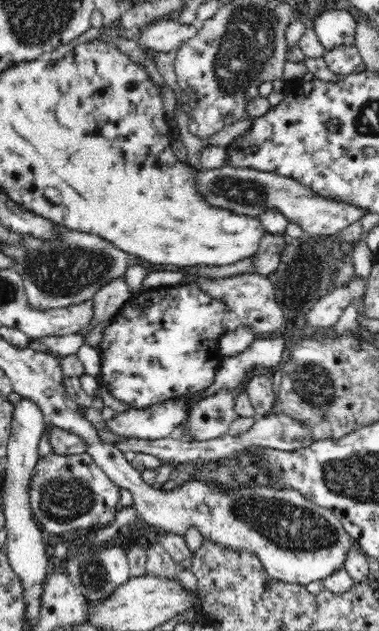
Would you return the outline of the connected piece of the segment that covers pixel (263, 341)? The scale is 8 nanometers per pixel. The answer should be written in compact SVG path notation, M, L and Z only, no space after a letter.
M274 334L254 340L246 351L234 357L223 356L212 387L202 393L200 400L224 389L233 391L238 386L240 388L244 377L248 377L256 369L281 364L283 351L284 340Z

